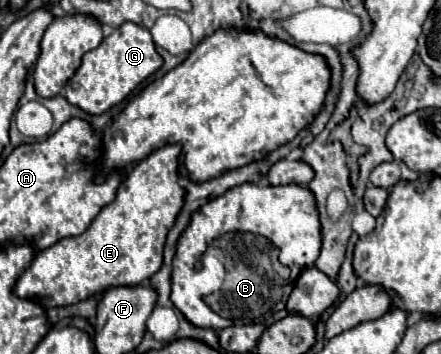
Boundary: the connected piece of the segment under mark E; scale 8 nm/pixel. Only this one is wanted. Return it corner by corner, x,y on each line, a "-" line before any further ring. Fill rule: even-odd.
178,143
166,145
136,163
118,187
116,199
106,205
90,227
76,237
64,237
40,251
16,283
18,297
50,297
54,305
72,305
118,285
148,281
164,261
164,243
184,207
186,189
178,179

